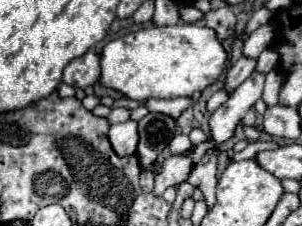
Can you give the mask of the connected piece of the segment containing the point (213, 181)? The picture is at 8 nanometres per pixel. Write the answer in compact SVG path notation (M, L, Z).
M207 152L199 164L191 170L191 176L187 178L189 184L197 186L207 202L207 208L215 206L215 186L217 186L217 156L213 152Z

